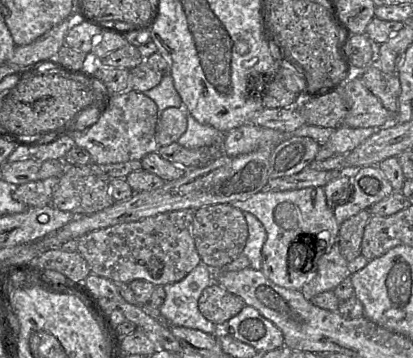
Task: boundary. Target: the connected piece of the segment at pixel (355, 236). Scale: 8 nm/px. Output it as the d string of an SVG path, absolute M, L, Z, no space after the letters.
M365 209L339 225L338 246L347 262L361 254L363 232L370 216L369 210Z

